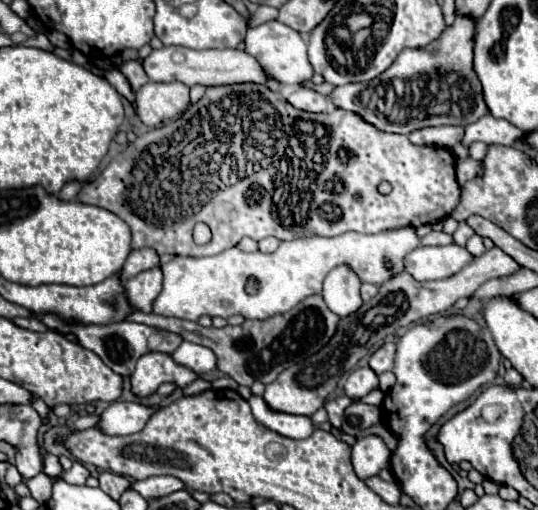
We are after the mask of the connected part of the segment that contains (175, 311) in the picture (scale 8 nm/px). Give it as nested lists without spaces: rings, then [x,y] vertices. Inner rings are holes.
[[[400,227],[400,229],[388,229],[378,235],[364,235],[364,233],[344,233],[338,237],[308,237],[308,239],[292,239],[292,241],[282,241],[280,247],[274,253],[244,253],[238,247],[226,249],[214,257],[176,257],[174,261],[161,266],[164,273],[164,287],[158,299],[154,301],[153,311],[157,315],[164,317],[176,317],[176,319],[186,319],[186,321],[198,321],[198,317],[208,315],[208,317],[224,317],[228,319],[230,315],[244,315],[246,319],[268,319],[278,313],[286,313],[292,307],[296,307],[302,299],[316,295],[322,291],[322,281],[328,275],[330,269],[334,269],[340,263],[346,263],[354,269],[354,273],[360,277],[360,281],[382,285],[388,281],[394,273],[402,271],[402,259],[420,245],[420,239],[414,233],[414,227]],[[384,259],[392,263],[392,269],[384,267]],[[248,279],[254,279],[258,283],[256,293],[246,291]]]

